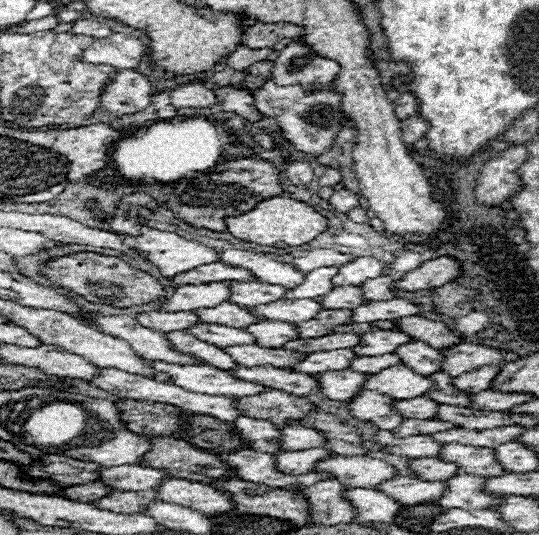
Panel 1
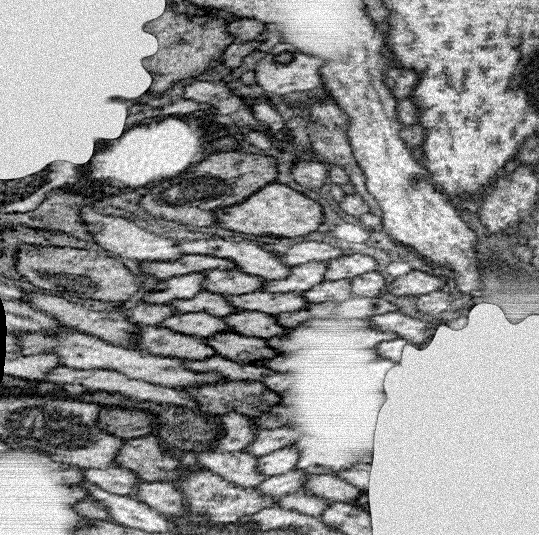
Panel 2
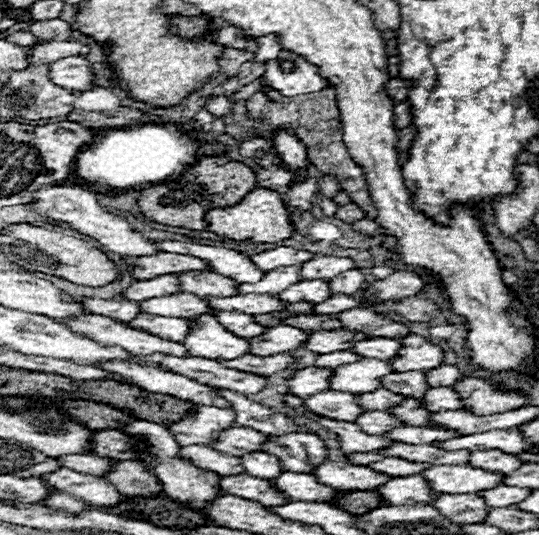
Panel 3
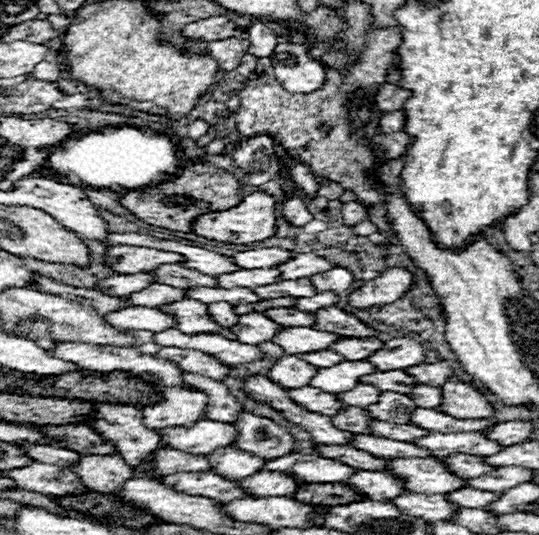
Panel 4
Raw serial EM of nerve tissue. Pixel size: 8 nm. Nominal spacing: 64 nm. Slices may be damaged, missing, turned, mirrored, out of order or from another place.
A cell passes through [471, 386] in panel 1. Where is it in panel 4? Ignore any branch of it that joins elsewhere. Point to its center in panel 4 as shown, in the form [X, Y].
[439, 374]

